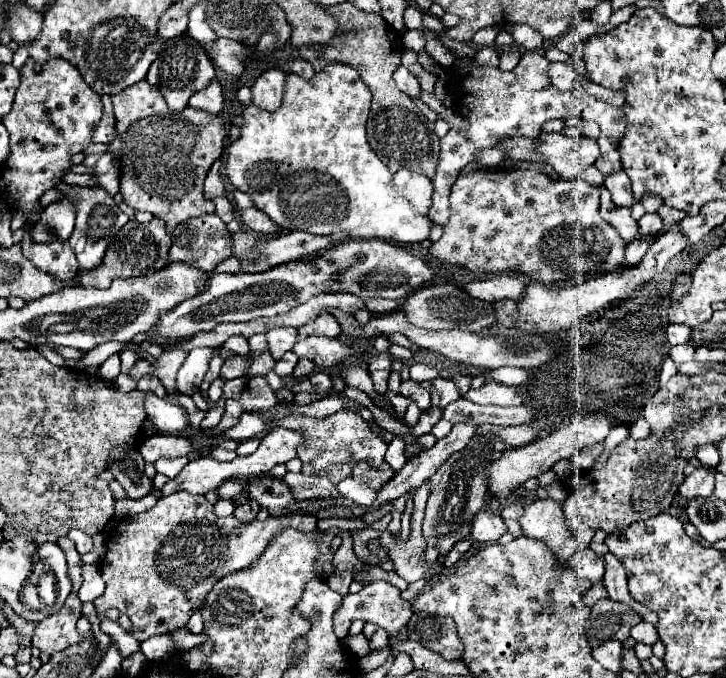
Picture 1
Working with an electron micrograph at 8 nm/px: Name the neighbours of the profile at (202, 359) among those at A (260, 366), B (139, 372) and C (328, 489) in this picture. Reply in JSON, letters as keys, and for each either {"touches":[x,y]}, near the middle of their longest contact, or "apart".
{"A":"apart","B":"apart","C":"apart"}

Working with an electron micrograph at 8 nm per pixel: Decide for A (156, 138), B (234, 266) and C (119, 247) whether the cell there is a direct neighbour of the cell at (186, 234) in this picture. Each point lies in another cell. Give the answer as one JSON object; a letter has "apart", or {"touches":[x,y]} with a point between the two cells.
{"A":{"touches":[191,218]},"B":{"touches":[223,260]},"C":{"touches":[170,247]}}

